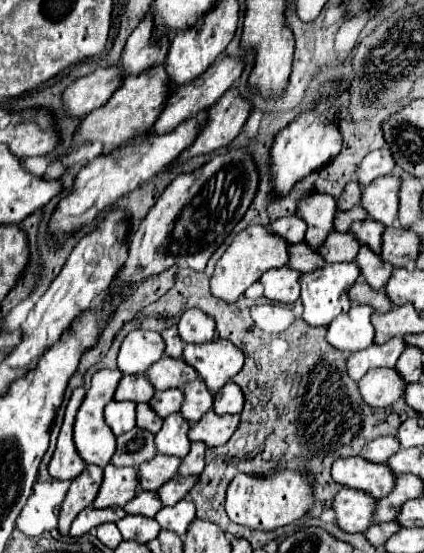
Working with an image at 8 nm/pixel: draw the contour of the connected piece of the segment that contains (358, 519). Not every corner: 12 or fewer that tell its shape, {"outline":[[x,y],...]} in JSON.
{"outline":[[342,488],[332,500],[336,524],[344,532],[372,524],[374,500]]}

